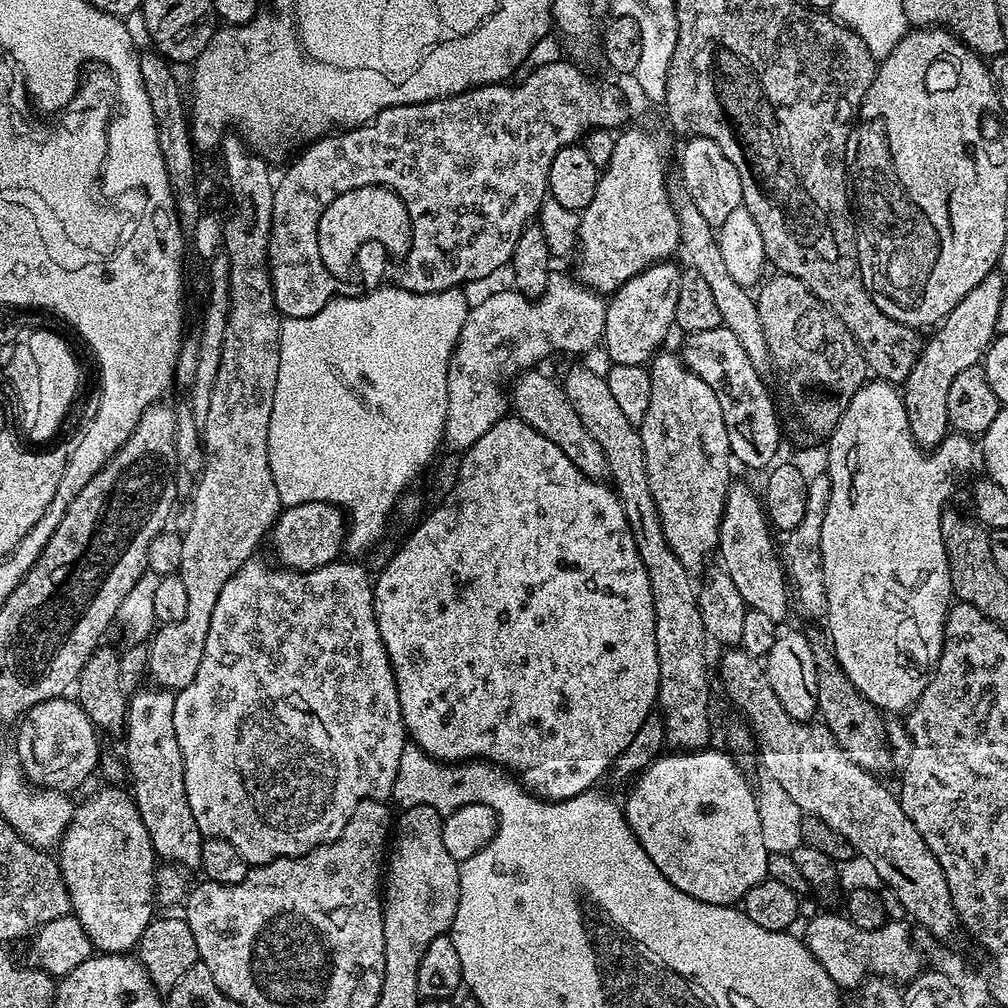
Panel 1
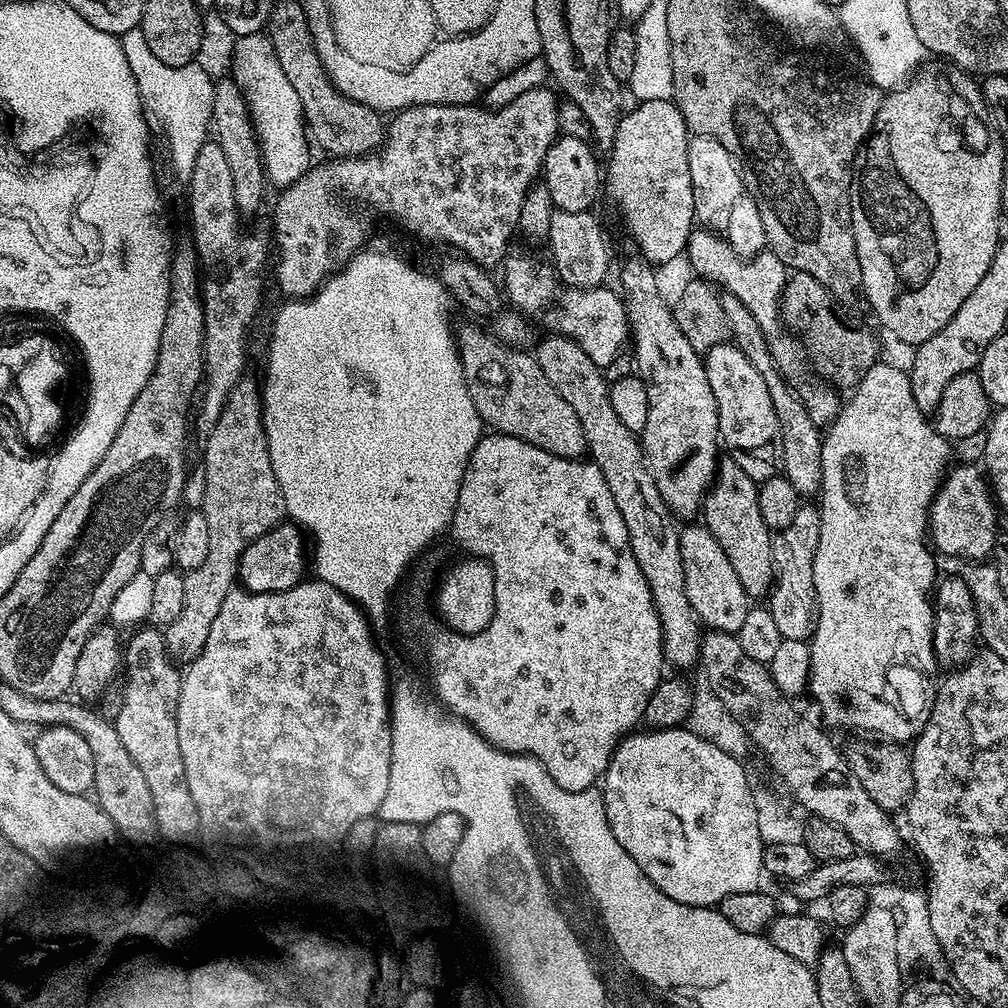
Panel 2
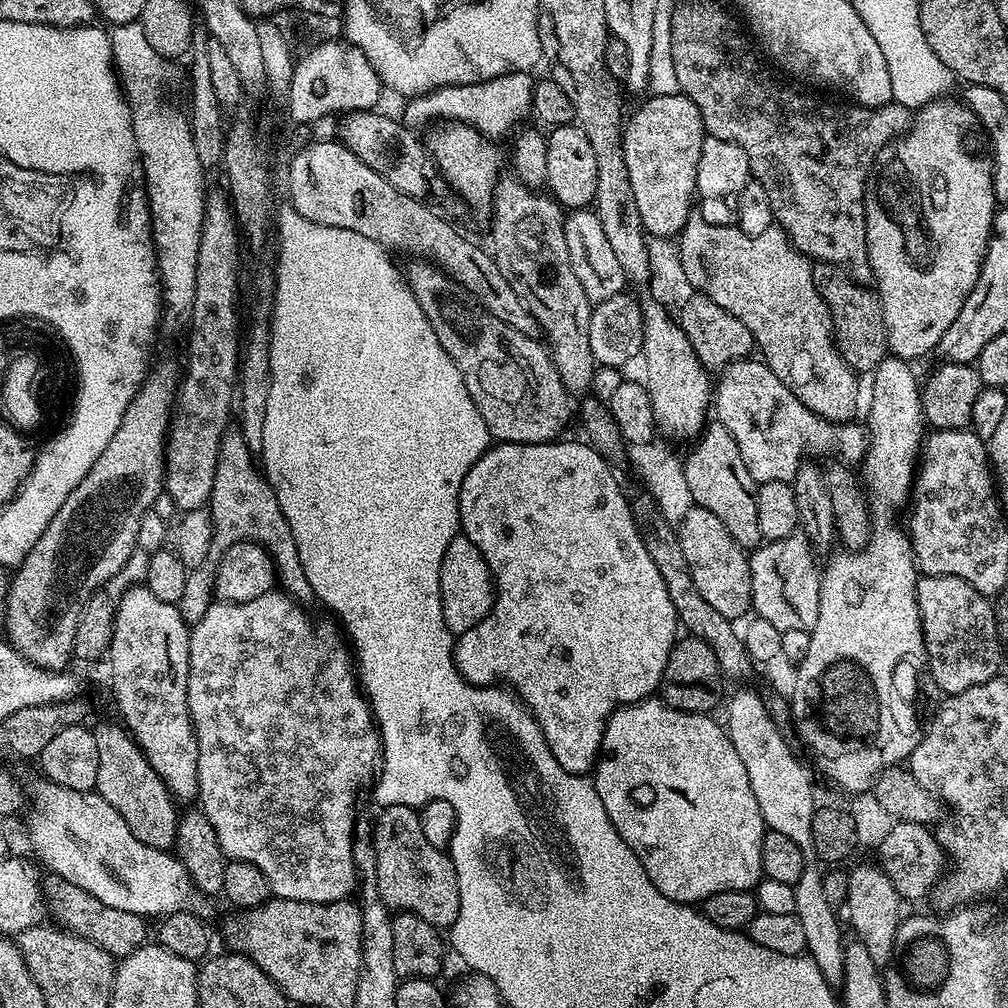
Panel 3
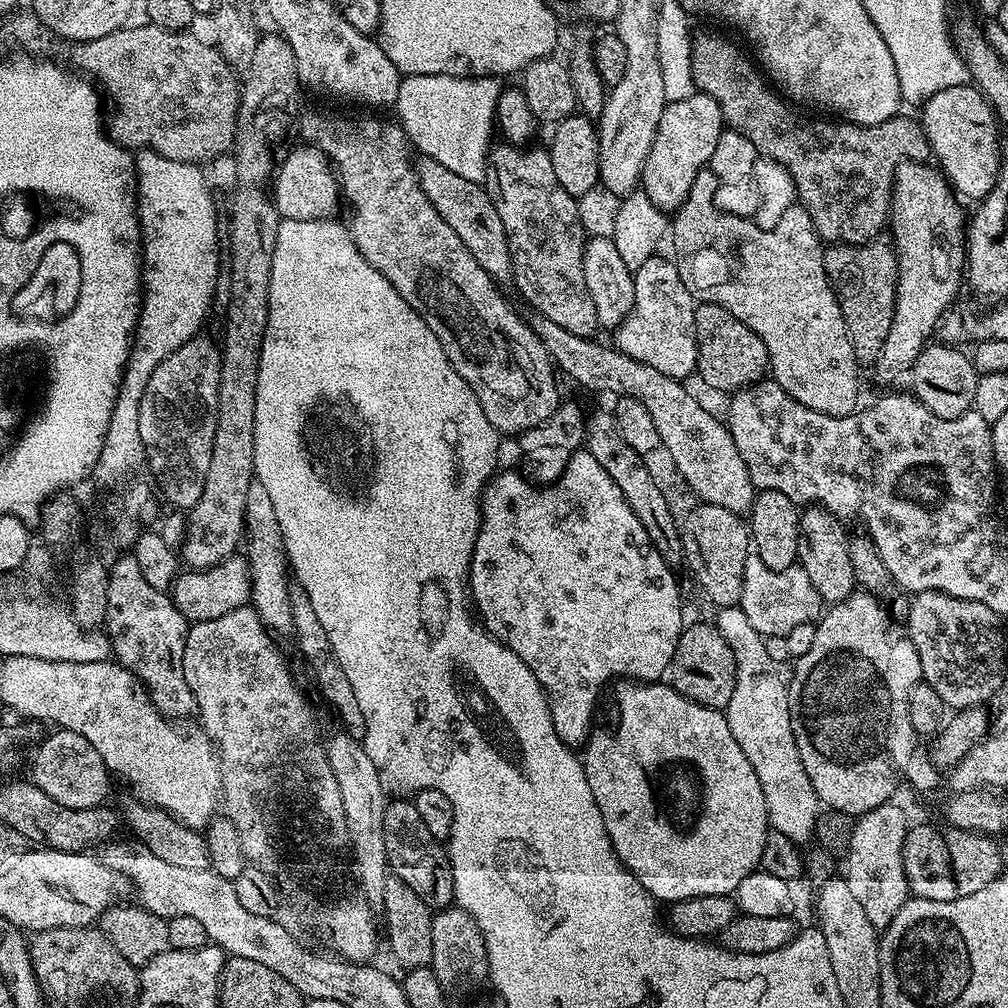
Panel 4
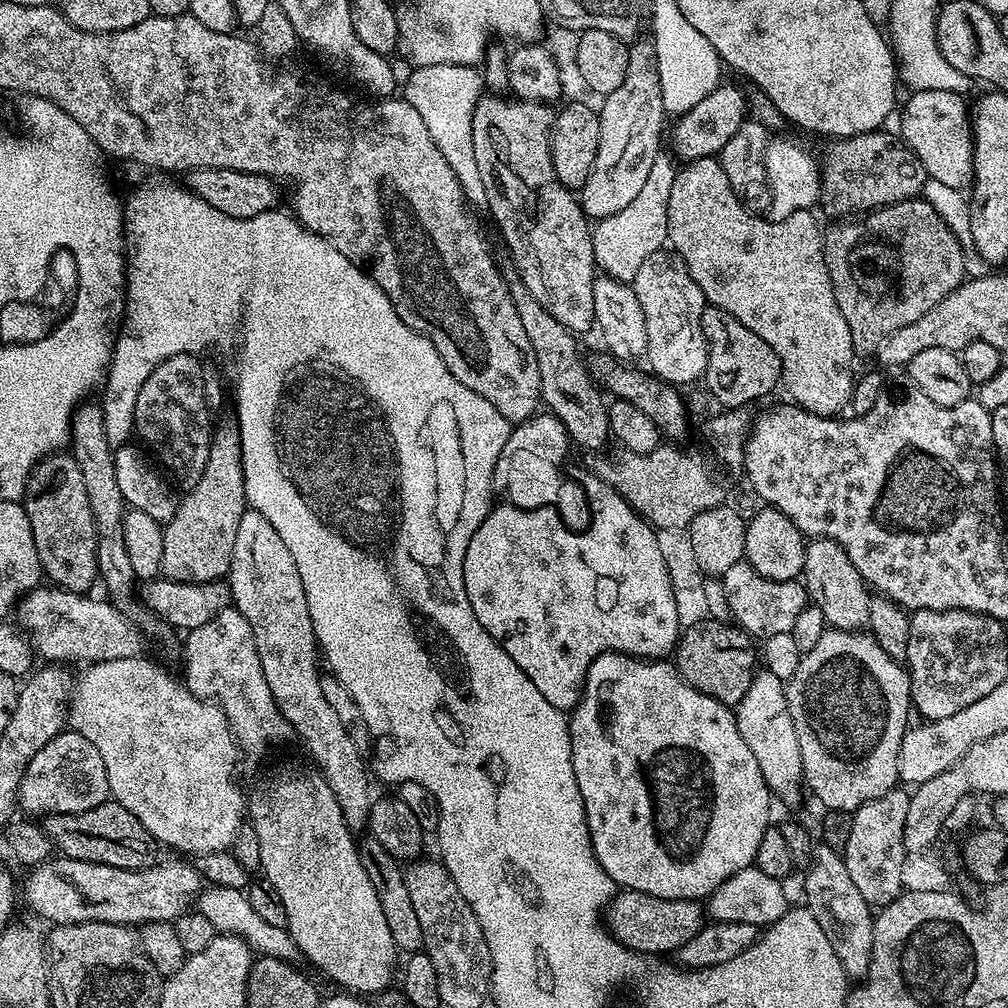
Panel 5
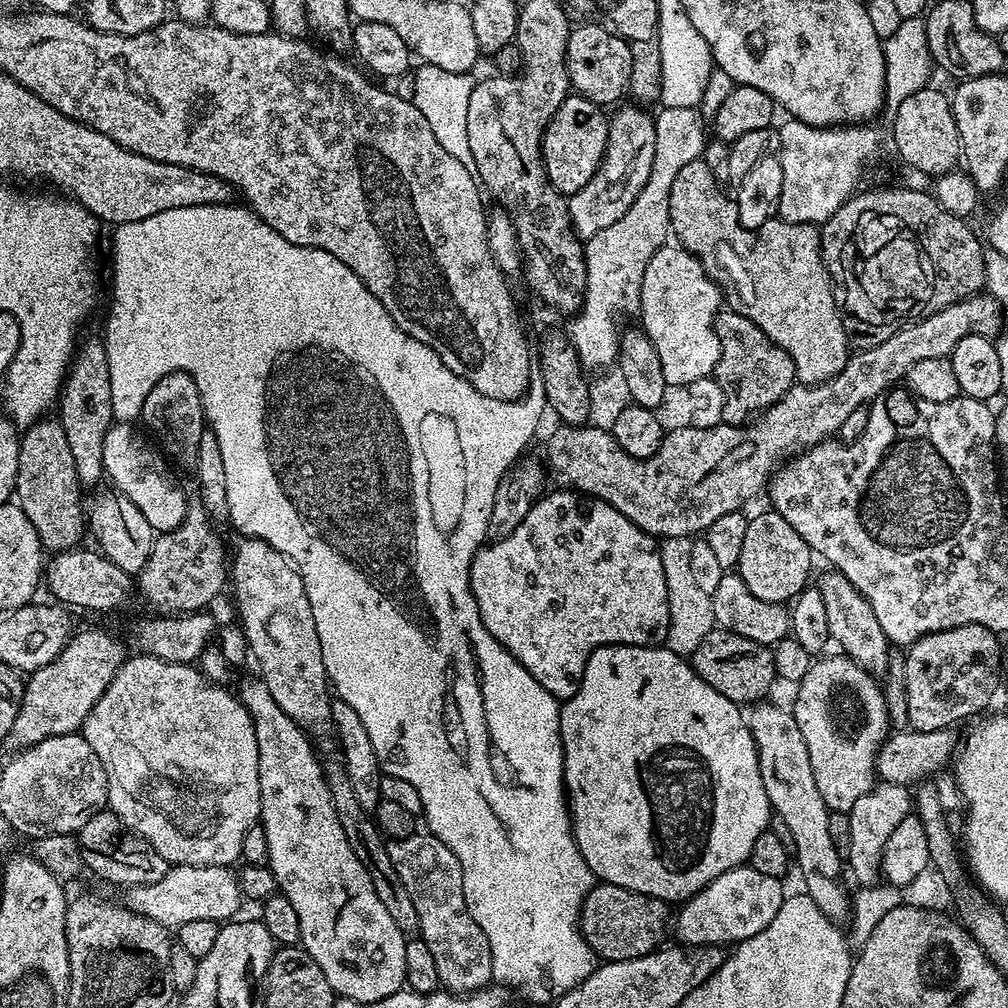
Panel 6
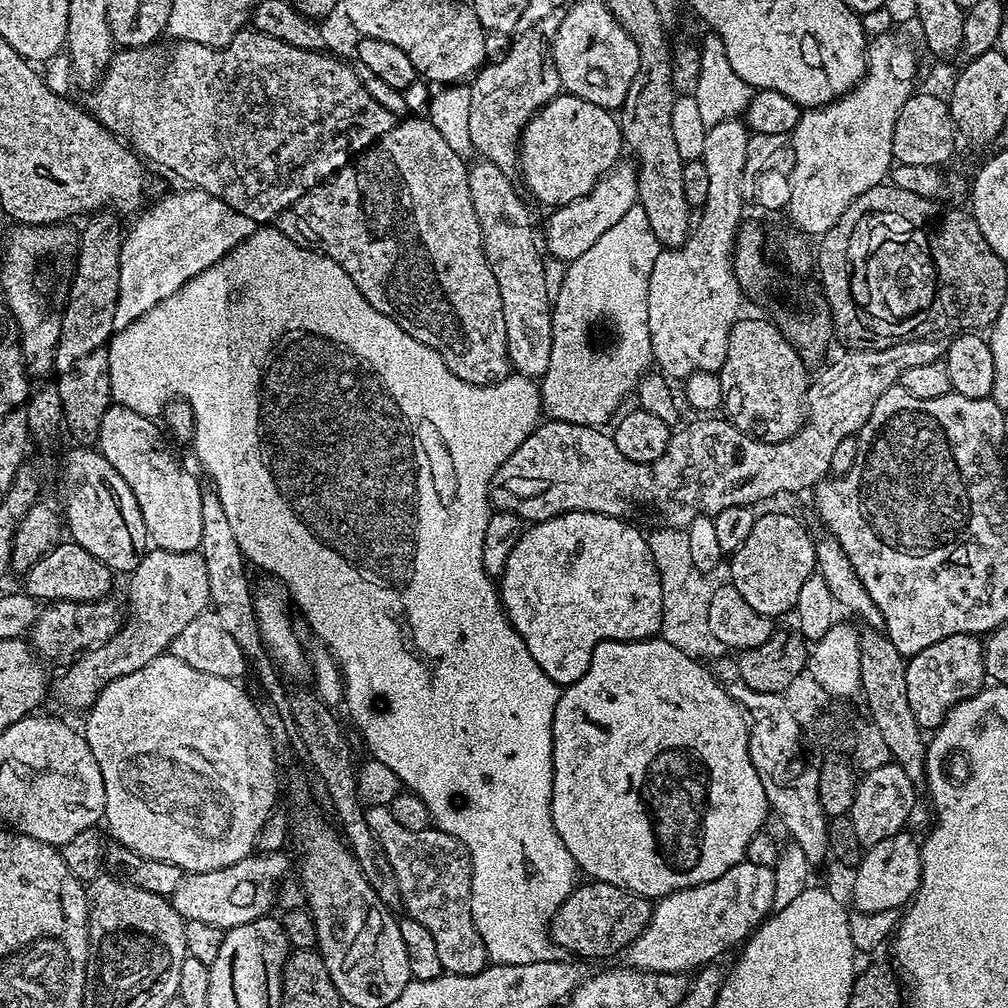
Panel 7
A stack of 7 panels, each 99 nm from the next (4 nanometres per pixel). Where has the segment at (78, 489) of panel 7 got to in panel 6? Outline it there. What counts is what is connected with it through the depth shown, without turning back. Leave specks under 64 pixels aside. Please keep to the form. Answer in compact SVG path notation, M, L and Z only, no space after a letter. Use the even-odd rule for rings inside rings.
M111 486L104 487L96 490L101 492L94 493L92 500L90 496L90 503L86 508L87 531L100 543L98 548L102 555L110 562L114 562L118 570L139 574L146 566L152 549L154 533L150 522L147 516L142 514L142 510L134 506L134 502L130 502L130 498L126 498Z

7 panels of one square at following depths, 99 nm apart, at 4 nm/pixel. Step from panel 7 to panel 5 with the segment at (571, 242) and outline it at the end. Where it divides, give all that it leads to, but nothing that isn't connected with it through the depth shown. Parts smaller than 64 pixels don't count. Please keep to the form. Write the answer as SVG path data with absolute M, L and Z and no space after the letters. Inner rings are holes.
M651 42L635 44L628 49L626 78L622 86L603 97L601 104L604 105L599 105L598 154L590 170L590 178L586 178L583 188L578 192L584 215L593 221L610 218L610 214L618 214L618 210L623 210L629 202L634 202L650 174L650 166L654 166L654 158L662 152L660 131L664 128L666 113L662 106L656 45Z

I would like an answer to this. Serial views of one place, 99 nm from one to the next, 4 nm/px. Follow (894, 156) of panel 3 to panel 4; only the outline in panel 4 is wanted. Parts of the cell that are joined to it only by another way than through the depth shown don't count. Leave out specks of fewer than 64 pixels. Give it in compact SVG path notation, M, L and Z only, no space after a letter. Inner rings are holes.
M905 162L896 167L892 189L890 228L896 235L896 305L892 315L890 334L886 334L882 354L870 372L878 384L890 384L902 374L911 373L914 362L923 348L927 348L948 309L957 303L960 280L966 276L966 212L959 208L954 189L939 167L928 162Z

